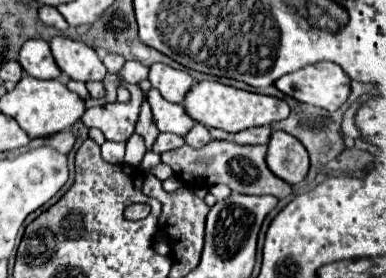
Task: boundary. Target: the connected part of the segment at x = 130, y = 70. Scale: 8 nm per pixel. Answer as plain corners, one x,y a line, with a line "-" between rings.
126,61
124,67
122,67
116,75
118,75
118,79
124,81
124,83
134,83
134,85
138,85
140,81
148,79
148,71
150,71
150,69
148,69
146,65
142,65
142,63
138,63
138,61

